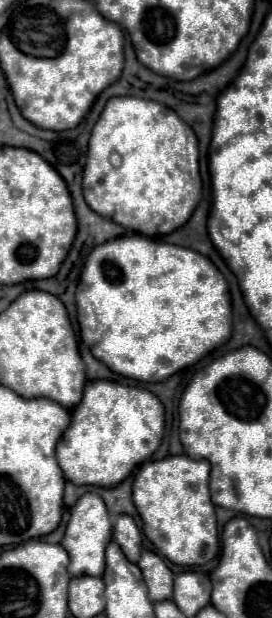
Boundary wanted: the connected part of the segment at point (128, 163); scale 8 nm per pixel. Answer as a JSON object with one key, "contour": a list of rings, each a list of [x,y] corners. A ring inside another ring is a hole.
{"contour":[[[111,97],[93,127],[83,171],[87,205],[147,237],[169,235],[187,223],[201,199],[193,129],[167,105],[139,97]]]}

